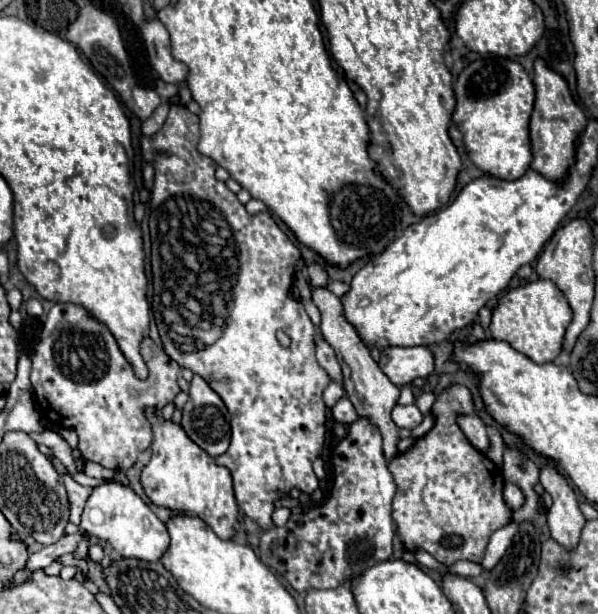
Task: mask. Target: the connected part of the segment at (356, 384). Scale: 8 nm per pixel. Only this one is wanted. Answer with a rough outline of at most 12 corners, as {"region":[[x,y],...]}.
{"region":[[310,287],[320,333],[336,351],[346,395],[392,459],[400,389],[380,371],[328,287]]}

